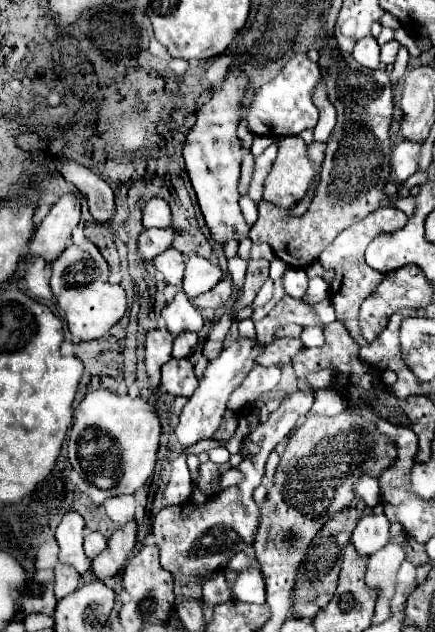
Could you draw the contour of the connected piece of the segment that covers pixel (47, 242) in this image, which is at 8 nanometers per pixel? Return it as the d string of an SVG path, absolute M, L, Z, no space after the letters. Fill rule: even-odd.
M64 193L44 217L30 243L30 255L42 255L52 263L68 245L72 229L80 221L80 199L76 193Z

